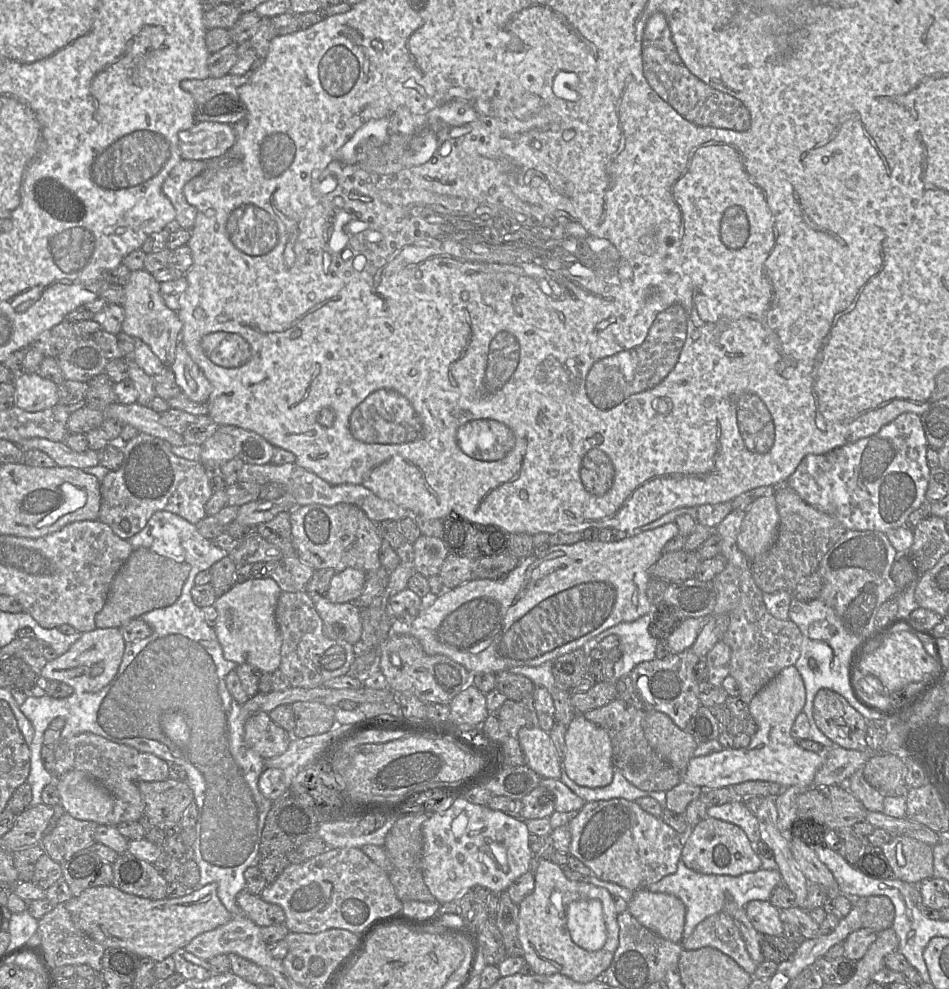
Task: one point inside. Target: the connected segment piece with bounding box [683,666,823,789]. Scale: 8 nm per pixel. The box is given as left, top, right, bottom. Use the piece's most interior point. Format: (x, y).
(773, 755)

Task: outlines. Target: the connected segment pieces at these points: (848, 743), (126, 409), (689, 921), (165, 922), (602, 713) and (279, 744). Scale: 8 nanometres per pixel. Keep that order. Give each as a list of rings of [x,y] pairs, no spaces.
[[[822,688],[817,692],[813,718],[819,730],[836,745],[848,750],[867,749],[868,721],[835,691]]]
[[[137,402],[130,405],[111,404],[103,410],[103,414],[104,418],[112,418],[123,425],[131,425],[139,433],[160,438],[172,446],[182,446],[185,444],[181,434],[174,432],[161,423],[159,413]]]
[[[680,859],[675,873],[648,885],[645,889],[650,892],[674,895],[683,902],[686,907],[686,916],[682,940],[685,940],[701,921],[722,911],[728,896],[732,896],[739,906],[745,908],[747,903],[753,900],[769,901],[772,890],[780,883],[783,883],[783,880],[778,869],[761,868],[756,872],[744,873],[739,876],[706,875],[689,869]]]
[[[215,882],[190,890],[188,894],[182,897],[166,897],[160,900],[152,900],[125,893],[114,885],[98,886],[84,890],[79,896],[72,897],[64,905],[70,913],[73,922],[105,948],[124,948],[140,958],[151,958],[154,962],[160,962],[172,956],[196,936],[224,925],[232,919],[232,915],[218,898],[217,883]]]
[[[615,698],[608,704],[586,711],[583,716],[605,729],[612,744],[612,763],[635,787],[643,791],[669,791],[681,782],[677,769],[661,758],[648,743],[643,731],[645,711]]]
[[[263,711],[249,716],[244,725],[246,745],[264,759],[283,754],[295,738],[292,733],[276,725]]]

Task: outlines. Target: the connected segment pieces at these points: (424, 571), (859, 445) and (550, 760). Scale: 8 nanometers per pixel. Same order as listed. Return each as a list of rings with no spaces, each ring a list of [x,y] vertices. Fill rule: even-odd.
[[[421,534],[413,547],[415,571],[426,579],[439,574],[440,568],[449,554],[443,540]]]
[[[905,412],[871,436],[825,454],[807,455],[786,485],[815,509],[837,518],[846,530],[886,534],[905,526],[910,514],[926,502],[928,447],[920,415]]]
[[[522,727],[518,731],[526,764],[541,778],[560,780],[561,761],[548,732],[540,727]]]

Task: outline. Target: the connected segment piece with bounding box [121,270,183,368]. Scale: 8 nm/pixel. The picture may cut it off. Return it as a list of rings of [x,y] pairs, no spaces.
[[[132,271],[129,282],[124,286],[123,309],[125,319],[122,323],[123,333],[146,343],[165,367],[171,367],[176,357],[176,347],[181,341],[183,324],[177,312],[169,309],[160,294],[160,284],[154,276],[145,271]]]

